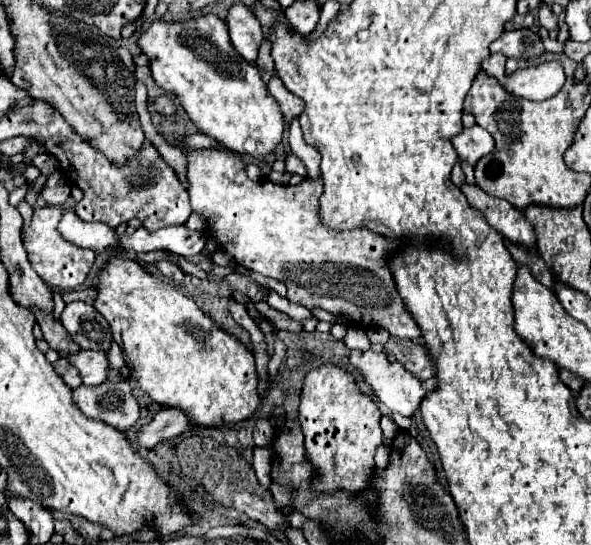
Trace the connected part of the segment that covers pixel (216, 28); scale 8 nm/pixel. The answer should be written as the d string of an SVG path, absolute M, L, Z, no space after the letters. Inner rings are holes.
M215 16L173 24L155 20L141 32L139 46L151 60L157 86L179 98L199 132L241 156L257 160L273 156L285 128L281 108L265 92L257 66L233 48L225 22Z

